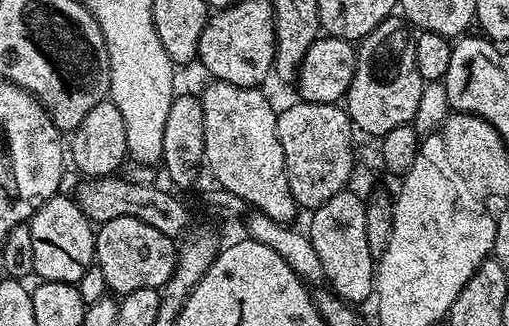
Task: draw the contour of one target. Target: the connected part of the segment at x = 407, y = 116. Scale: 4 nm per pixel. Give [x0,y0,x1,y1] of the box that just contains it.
[346,16,425,136]

